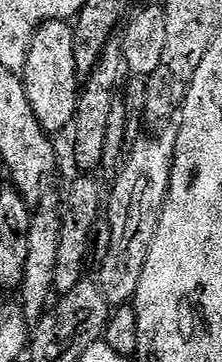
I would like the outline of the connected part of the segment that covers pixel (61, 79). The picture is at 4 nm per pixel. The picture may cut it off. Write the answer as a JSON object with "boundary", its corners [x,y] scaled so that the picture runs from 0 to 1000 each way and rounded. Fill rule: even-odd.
{"boundary":[[[212,55],[167,75],[140,105],[140,127],[122,138],[122,160],[108,188],[86,202],[95,227],[122,254],[122,282],[140,287],[140,304],[158,309],[158,326],[176,331],[176,348],[203,365],[252,370],[315,351],[329,340],[329,318],[347,301],[347,268],[356,262],[356,202],[338,182],[338,133],[329,130],[324,75],[288,55]]]}

